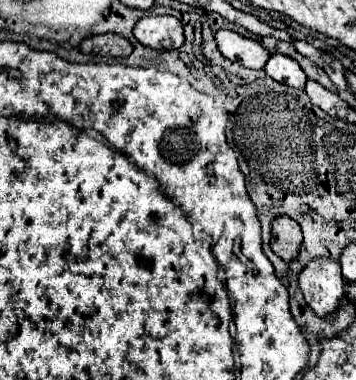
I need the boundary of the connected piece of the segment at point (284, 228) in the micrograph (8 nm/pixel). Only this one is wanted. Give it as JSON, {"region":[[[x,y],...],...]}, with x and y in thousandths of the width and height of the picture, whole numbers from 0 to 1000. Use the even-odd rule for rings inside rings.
{"region":[[[781,568],[781,579],[770,579],[764,589],[764,658],[798,689],[815,689],[837,679],[843,647],[848,647],[848,611],[837,600],[837,584],[803,568]]]}

